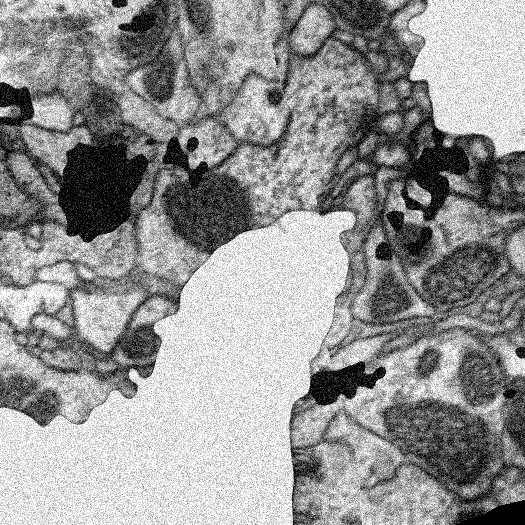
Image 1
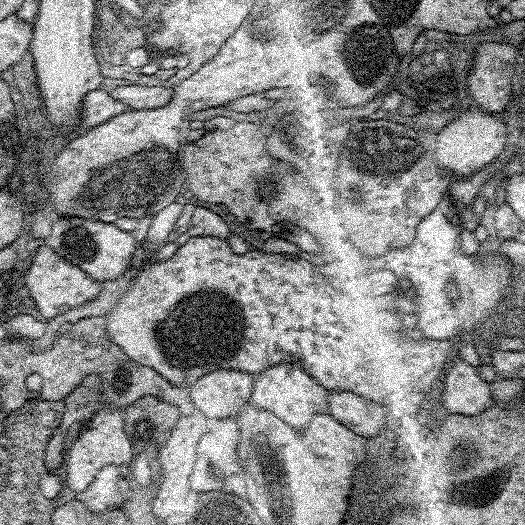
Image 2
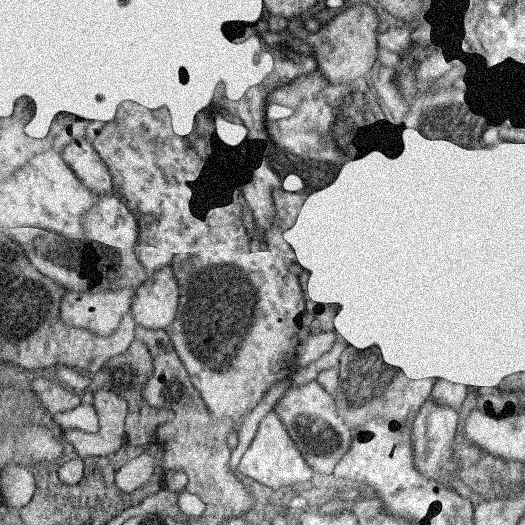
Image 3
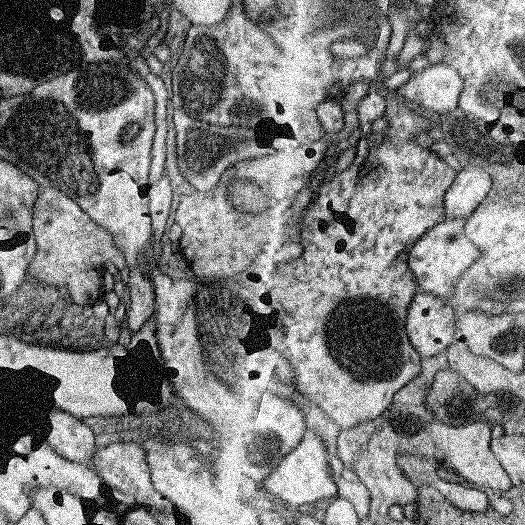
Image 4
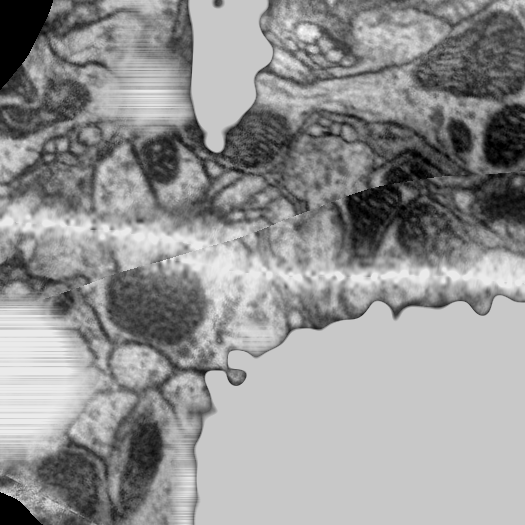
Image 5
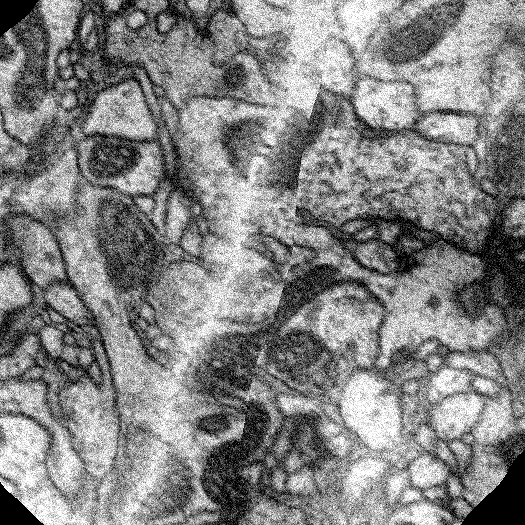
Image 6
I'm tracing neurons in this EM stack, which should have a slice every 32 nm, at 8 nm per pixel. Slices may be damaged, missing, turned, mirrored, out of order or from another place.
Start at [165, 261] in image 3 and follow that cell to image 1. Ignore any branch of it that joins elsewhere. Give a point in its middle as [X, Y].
[258, 115]

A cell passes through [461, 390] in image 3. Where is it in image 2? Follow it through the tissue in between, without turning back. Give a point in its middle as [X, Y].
[135, 97]

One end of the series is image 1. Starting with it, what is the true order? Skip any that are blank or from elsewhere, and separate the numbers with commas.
1, 4, 2, 5, 6, 3

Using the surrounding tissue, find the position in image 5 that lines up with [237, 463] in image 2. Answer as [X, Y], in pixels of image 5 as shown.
[116, 437]

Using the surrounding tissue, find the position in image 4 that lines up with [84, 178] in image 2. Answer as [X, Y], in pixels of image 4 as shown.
[213, 377]

